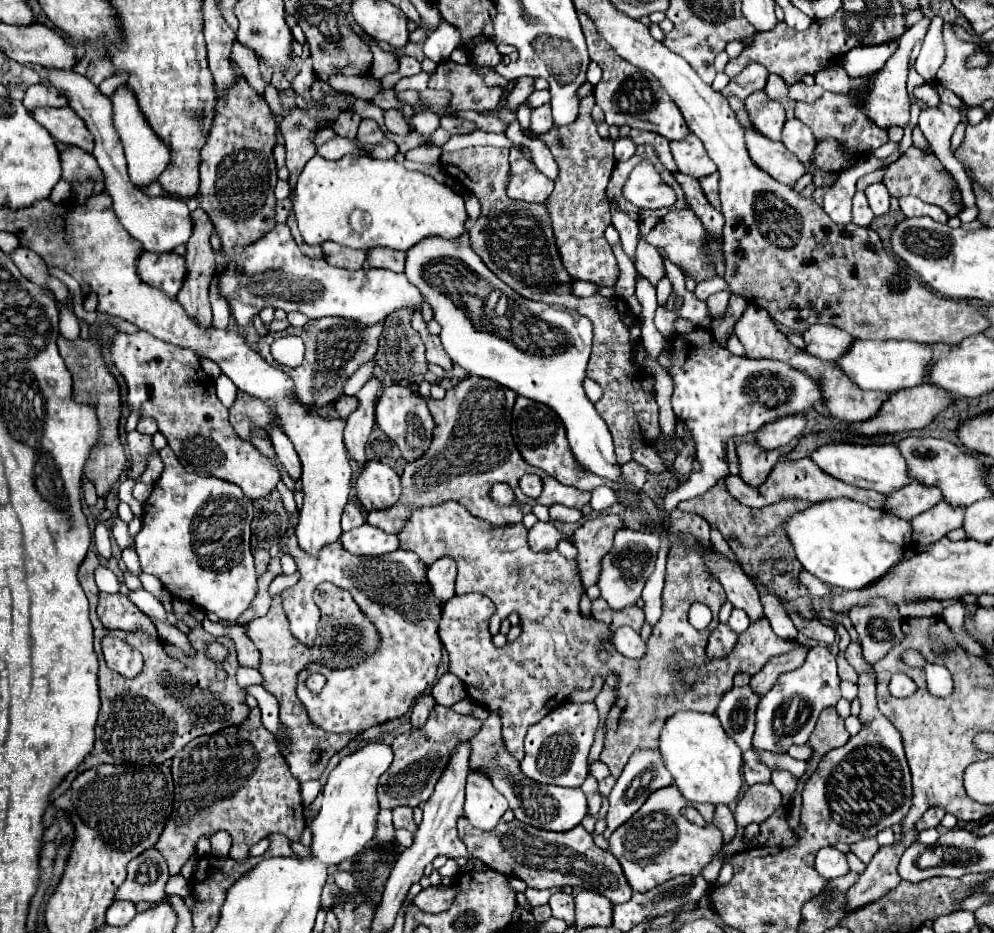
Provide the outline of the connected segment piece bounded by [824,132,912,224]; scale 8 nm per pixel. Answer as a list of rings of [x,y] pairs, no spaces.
[[[906,132],[904,138],[898,142],[898,150],[894,154],[890,154],[888,158],[880,160],[880,158],[874,158],[874,156],[866,156],[866,160],[856,160],[856,164],[842,170],[836,184],[830,186],[828,192],[824,194],[824,210],[826,210],[826,214],[836,224],[850,224],[852,222],[852,196],[856,192],[856,180],[860,176],[866,176],[866,174],[870,174],[870,172],[874,172],[878,168],[884,168],[884,166],[892,164],[894,160],[904,156],[904,152],[910,146],[912,146],[910,132]]]

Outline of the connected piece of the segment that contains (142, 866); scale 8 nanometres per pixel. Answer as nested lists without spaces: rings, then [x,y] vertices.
[[[156,848],[142,852],[128,864],[128,876],[116,892],[116,900],[128,902],[160,902],[168,882],[168,866]]]

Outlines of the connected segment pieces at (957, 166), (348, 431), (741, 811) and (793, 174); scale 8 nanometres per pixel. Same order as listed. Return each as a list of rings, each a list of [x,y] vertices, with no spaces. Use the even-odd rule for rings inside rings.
[[[938,104],[936,108],[926,108],[920,112],[920,118],[918,118],[918,126],[920,126],[922,134],[926,136],[932,152],[938,156],[938,160],[948,168],[948,172],[958,182],[964,206],[974,206],[974,192],[972,192],[970,178],[966,176],[964,166],[950,152],[950,138],[952,138],[958,122],[960,122],[960,110],[952,108],[948,104]]]
[[[368,380],[364,384],[364,388],[356,394],[356,398],[360,400],[360,406],[348,416],[348,422],[344,428],[346,450],[356,460],[360,470],[362,470],[362,464],[368,462],[364,448],[368,442],[368,434],[372,432],[372,426],[374,426],[374,404],[376,404],[378,388],[380,388],[378,380]]]
[[[772,782],[754,784],[744,792],[742,800],[738,802],[734,818],[736,818],[738,826],[748,826],[750,822],[760,824],[762,820],[766,820],[780,806],[782,806],[782,796],[774,788]]]
[[[744,110],[744,120],[740,120],[740,124],[744,124],[746,144],[754,164],[758,164],[758,168],[768,172],[774,180],[794,188],[796,180],[800,180],[806,174],[806,168],[802,168],[802,162],[782,142],[772,142],[770,138],[758,134],[750,126],[746,110]]]

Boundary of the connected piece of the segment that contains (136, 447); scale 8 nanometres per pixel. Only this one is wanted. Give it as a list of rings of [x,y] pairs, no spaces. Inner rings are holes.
[[[138,430],[126,434],[126,444],[130,450],[130,468],[128,468],[128,478],[138,480],[142,472],[146,470],[146,454],[152,448],[152,438],[146,434],[140,434]]]

